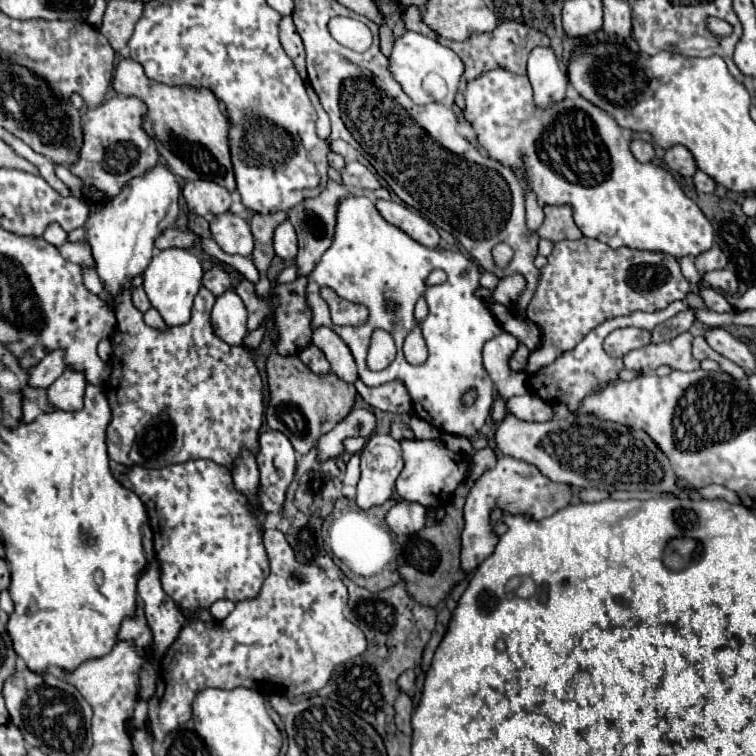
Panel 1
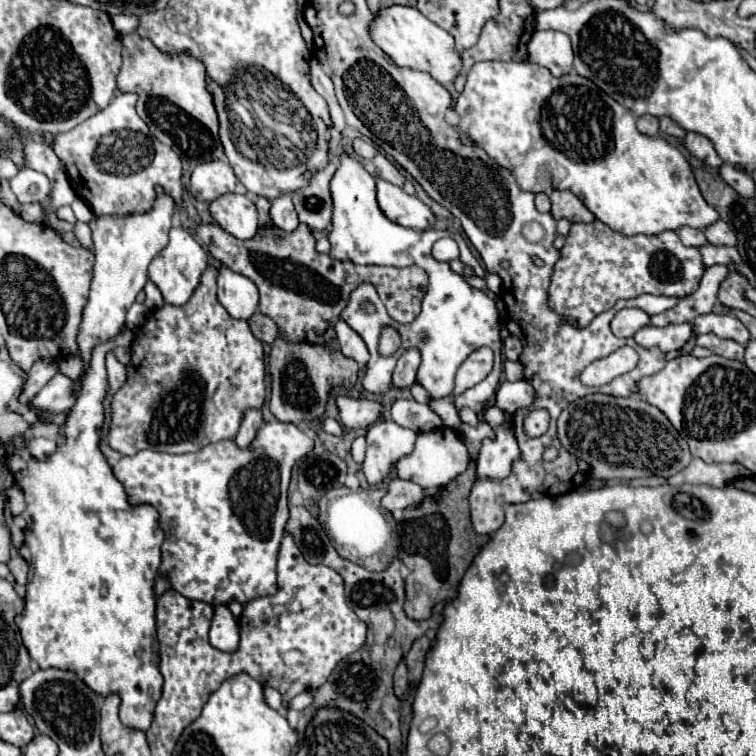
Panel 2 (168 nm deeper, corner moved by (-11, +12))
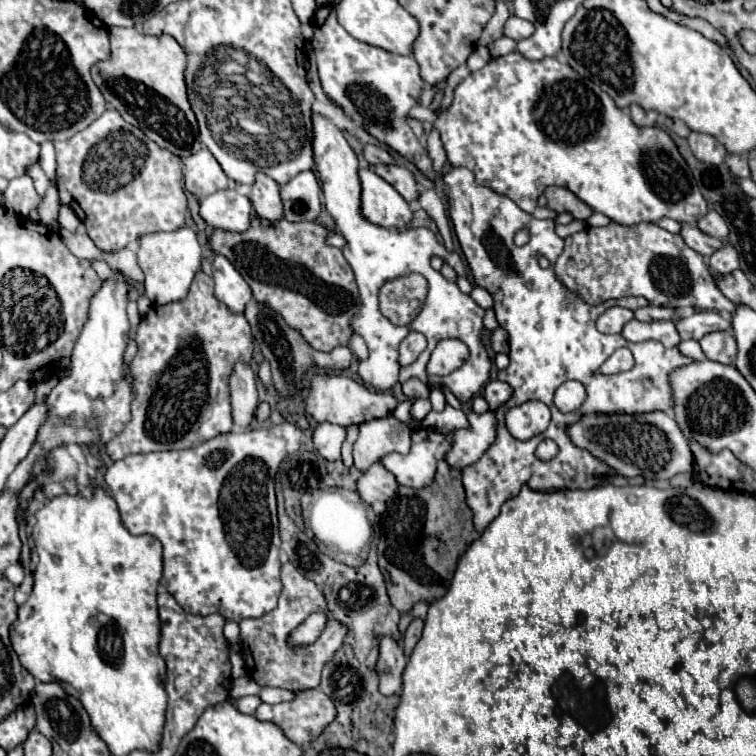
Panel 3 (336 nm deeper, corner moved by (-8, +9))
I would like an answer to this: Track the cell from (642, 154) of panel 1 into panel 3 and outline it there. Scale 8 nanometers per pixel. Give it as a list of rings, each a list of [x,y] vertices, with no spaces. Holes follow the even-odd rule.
[[[636,103],[630,107],[630,115],[632,115],[632,121],[636,125],[640,125],[640,127],[652,127],[658,121],[658,113],[656,111],[646,111]]]

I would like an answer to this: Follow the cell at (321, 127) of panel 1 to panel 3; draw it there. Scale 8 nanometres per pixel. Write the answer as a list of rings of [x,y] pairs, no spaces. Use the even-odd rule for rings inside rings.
[[[302,171],[280,187],[286,221],[314,221],[322,209],[320,183],[312,171]]]

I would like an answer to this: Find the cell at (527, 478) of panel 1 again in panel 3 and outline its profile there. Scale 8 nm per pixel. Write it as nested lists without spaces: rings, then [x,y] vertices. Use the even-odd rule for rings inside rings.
[[[468,411],[468,425],[466,429],[456,429],[452,435],[452,447],[446,453],[448,465],[456,469],[464,469],[468,463],[476,463],[480,455],[488,449],[488,443],[492,443],[492,435],[496,435],[496,419],[492,419],[492,411],[484,415],[476,415],[474,411]]]

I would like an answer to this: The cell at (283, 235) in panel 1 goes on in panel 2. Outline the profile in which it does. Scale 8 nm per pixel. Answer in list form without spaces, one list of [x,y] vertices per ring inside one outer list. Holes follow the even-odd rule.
[[[289,194],[271,200],[271,220],[277,228],[281,228],[285,232],[297,230],[299,218],[297,218],[297,212],[293,208],[293,202],[291,202]]]

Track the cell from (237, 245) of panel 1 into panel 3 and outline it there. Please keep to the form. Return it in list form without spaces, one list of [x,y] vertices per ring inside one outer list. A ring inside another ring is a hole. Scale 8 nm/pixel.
[[[228,178],[228,187],[224,191],[216,191],[200,201],[200,217],[216,229],[220,227],[226,231],[246,231],[252,205],[240,193],[246,195],[249,192],[250,195],[250,191],[251,186],[235,183]]]

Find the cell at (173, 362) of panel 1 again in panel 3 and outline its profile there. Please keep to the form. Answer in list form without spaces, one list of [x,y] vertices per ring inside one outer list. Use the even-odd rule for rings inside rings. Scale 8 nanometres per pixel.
[[[198,271],[184,301],[152,305],[148,313],[142,315],[134,341],[138,351],[130,363],[130,375],[134,381],[136,399],[132,403],[130,423],[120,435],[116,435],[116,439],[106,445],[106,453],[112,461],[124,459],[132,453],[190,449],[232,429],[228,375],[232,371],[232,363],[238,363],[240,359],[244,359],[244,363],[250,361],[252,333],[242,313],[232,313],[222,301],[214,297],[212,277]]]

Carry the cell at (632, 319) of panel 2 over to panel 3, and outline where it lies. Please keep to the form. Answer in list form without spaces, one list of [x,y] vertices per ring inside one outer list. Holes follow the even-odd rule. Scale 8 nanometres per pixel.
[[[610,307],[606,309],[598,319],[596,319],[596,327],[602,333],[620,333],[624,323],[630,321],[634,317],[634,313],[630,309],[624,307]]]

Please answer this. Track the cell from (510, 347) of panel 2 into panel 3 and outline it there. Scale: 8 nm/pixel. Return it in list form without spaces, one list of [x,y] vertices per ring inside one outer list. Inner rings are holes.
[[[496,327],[496,329],[492,331],[490,341],[492,341],[494,353],[508,353],[508,333],[506,333],[502,327]]]

